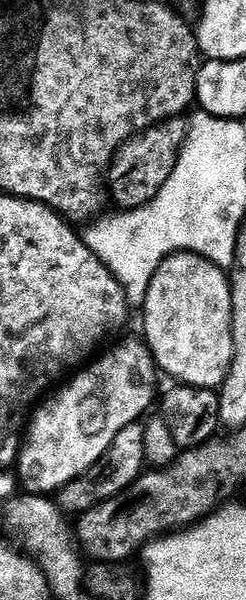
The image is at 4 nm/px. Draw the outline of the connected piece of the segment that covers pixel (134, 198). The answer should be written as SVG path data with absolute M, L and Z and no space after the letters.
M180 118L158 123L156 127L134 135L132 139L122 143L113 155L113 162L107 168L107 191L113 194L118 208L132 209L150 203L159 193L159 189L171 177L171 169L175 169L177 155L185 142L186 124Z

